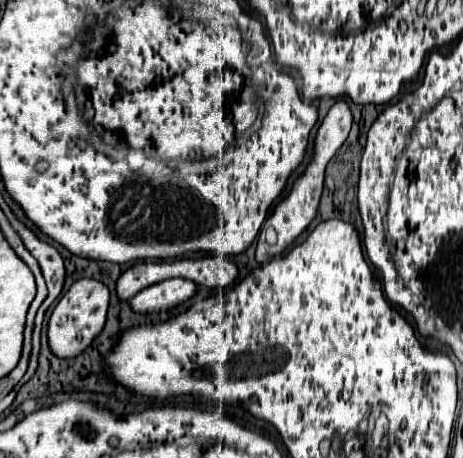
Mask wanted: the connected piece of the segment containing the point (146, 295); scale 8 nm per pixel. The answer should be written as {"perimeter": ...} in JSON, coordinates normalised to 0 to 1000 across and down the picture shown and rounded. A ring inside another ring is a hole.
{"perimeter":[[[356,609],[296,640],[279,662],[300,683],[361,679],[395,657],[404,657],[425,635],[425,622],[408,609]]]}

